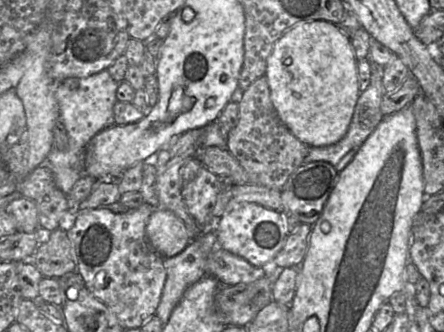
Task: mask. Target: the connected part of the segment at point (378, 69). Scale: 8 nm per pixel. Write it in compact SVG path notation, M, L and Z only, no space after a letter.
M375 62L370 63L371 81L368 88L359 95L347 133L332 145L309 147L304 163L325 161L333 166L337 165L349 151L359 148L384 119L381 112L384 67Z

